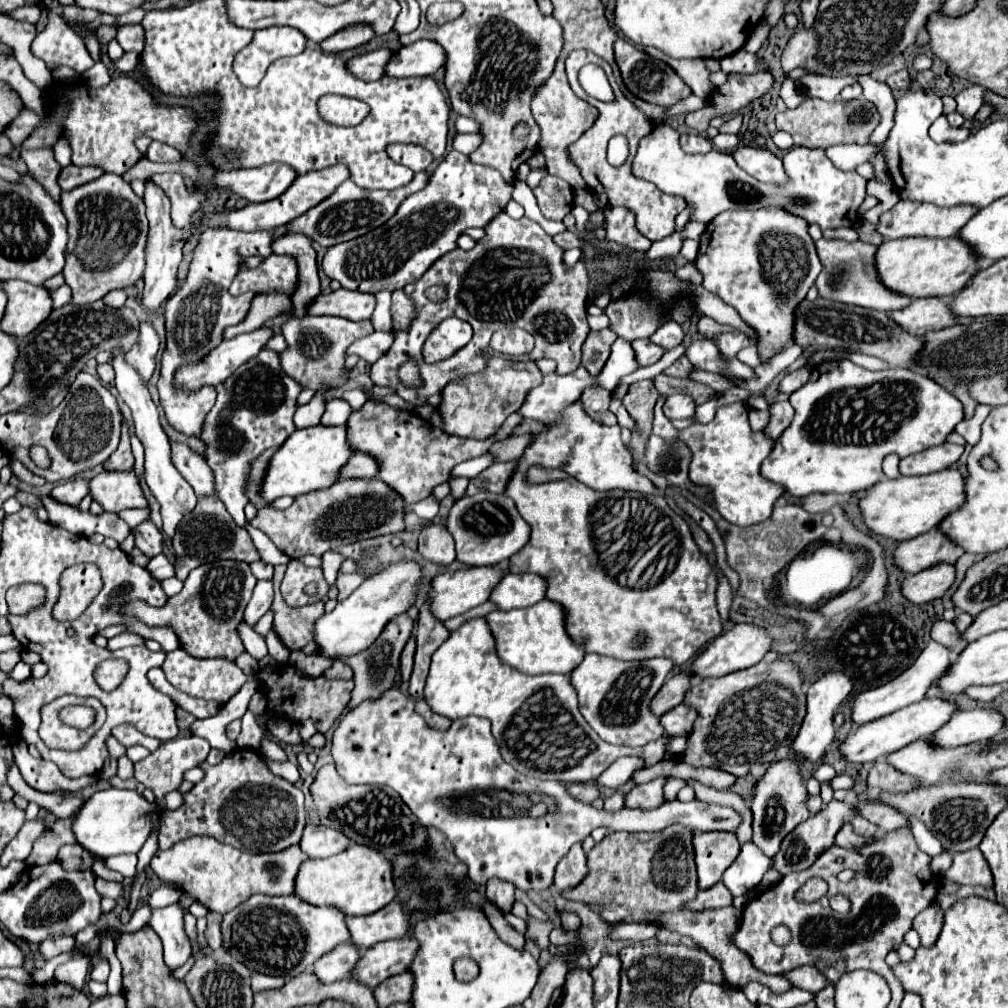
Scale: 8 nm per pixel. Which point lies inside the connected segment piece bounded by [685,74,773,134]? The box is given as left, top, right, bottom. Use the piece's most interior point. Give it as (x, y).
(737, 95)

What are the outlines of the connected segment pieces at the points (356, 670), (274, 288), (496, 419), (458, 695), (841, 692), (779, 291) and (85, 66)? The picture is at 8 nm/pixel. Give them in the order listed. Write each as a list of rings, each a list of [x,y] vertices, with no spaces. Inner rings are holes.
[[[403,614],[403,618],[395,618],[395,622],[391,622],[391,626],[387,626],[387,630],[379,636],[379,642],[373,642],[367,650],[361,650],[359,654],[353,654],[345,660],[351,666],[353,680],[355,680],[355,688],[351,692],[347,710],[359,706],[365,700],[381,698],[387,690],[391,690],[395,686],[395,678],[399,674],[399,656],[411,636],[411,630],[413,630],[413,620],[407,614]]]
[[[277,256],[263,260],[257,268],[245,268],[241,270],[229,292],[233,296],[239,296],[247,290],[259,290],[259,292],[283,292],[293,294],[297,286],[297,262],[291,256]]]
[[[489,356],[483,372],[467,374],[463,378],[451,380],[441,392],[441,406],[437,408],[443,422],[443,432],[459,438],[475,438],[483,440],[489,438],[499,430],[505,418],[517,412],[529,390],[539,386],[543,380],[535,362],[511,362],[505,358]]]
[[[471,618],[461,624],[451,636],[435,650],[431,658],[431,670],[427,676],[425,684],[425,700],[429,702],[431,708],[437,710],[437,714],[447,716],[451,720],[465,718],[465,716],[483,716],[489,718],[493,724],[493,736],[501,748],[501,756],[523,776],[533,776],[541,780],[559,780],[565,784],[571,782],[593,782],[605,768],[609,768],[619,756],[641,756],[645,760],[645,766],[657,764],[669,742],[669,734],[663,734],[661,738],[653,740],[647,746],[641,748],[627,748],[627,746],[613,746],[603,742],[585,722],[577,708],[577,692],[565,674],[539,674],[539,676],[529,676],[513,666],[507,666],[501,662],[495,650],[495,640],[491,636],[489,624],[485,618]],[[541,744],[551,744],[551,748],[557,748],[557,768],[541,768],[537,766],[537,760],[543,760],[543,752],[539,750]],[[579,748],[593,748],[589,754],[581,758]]]
[[[831,670],[821,680],[817,680],[815,684],[809,686],[809,692],[807,692],[807,716],[803,720],[799,736],[793,742],[793,752],[797,756],[807,758],[811,762],[815,762],[815,760],[819,760],[823,756],[825,748],[835,738],[833,716],[837,714],[837,708],[843,704],[843,700],[851,694],[851,690],[853,690],[853,680],[851,680],[851,676],[847,676],[841,670]]]
[[[763,208],[753,212],[723,212],[715,220],[711,220],[701,234],[701,246],[695,264],[705,278],[703,288],[733,306],[739,312],[741,320],[749,328],[753,328],[761,364],[767,364],[773,356],[781,354],[789,344],[793,344],[795,310],[805,300],[821,270],[815,244],[807,234],[807,222],[791,218],[791,214],[783,214],[783,210],[779,208]]]
[[[57,14],[49,18],[49,28],[35,36],[31,52],[47,64],[47,70],[69,66],[83,74],[95,64],[85,48],[85,42]]]

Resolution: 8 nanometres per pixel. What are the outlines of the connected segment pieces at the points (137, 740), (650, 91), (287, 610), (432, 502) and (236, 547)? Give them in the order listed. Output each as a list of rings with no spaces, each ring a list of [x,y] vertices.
[[[129,724],[115,726],[115,728],[113,728],[113,736],[117,738],[123,746],[127,746],[127,748],[133,746],[133,744],[141,744],[141,746],[145,746],[149,752],[153,752],[153,750],[157,750],[157,748],[161,746],[159,740],[153,740],[153,738],[137,732],[137,730],[133,728],[133,724],[131,724],[131,726],[129,726]]]
[[[617,38],[617,42],[615,42],[615,62],[621,70],[623,84],[629,88],[629,92],[645,102],[651,102],[657,106],[671,106],[693,94],[691,88],[683,82],[683,78],[669,64],[647,56],[645,52],[637,50],[633,44],[629,44],[623,38]]]
[[[275,566],[275,576],[273,576],[273,588],[275,588],[275,600],[273,600],[273,614],[275,614],[275,630],[285,642],[289,650],[301,650],[309,642],[315,640],[313,636],[313,624],[315,620],[323,614],[323,602],[315,602],[303,608],[291,608],[285,604],[279,586],[283,580],[287,566]]]
[[[433,496],[417,504],[407,504],[407,512],[417,512],[417,516],[423,520],[433,520],[437,516],[437,510],[439,510],[439,500],[435,500]]]
[[[211,496],[199,498],[193,512],[183,516],[183,520],[179,522],[177,532],[173,536],[173,550],[177,556],[175,576],[179,580],[185,580],[193,568],[207,564],[207,562],[243,560],[243,562],[251,564],[251,562],[261,560],[249,532],[233,522],[233,518],[227,514],[227,510],[219,498],[211,498]]]

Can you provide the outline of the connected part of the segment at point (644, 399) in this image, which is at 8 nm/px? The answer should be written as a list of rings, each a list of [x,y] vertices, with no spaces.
[[[641,380],[629,386],[623,406],[629,410],[629,414],[639,422],[639,430],[651,432],[651,422],[653,422],[653,408],[659,398],[659,392],[653,384],[653,380]]]

